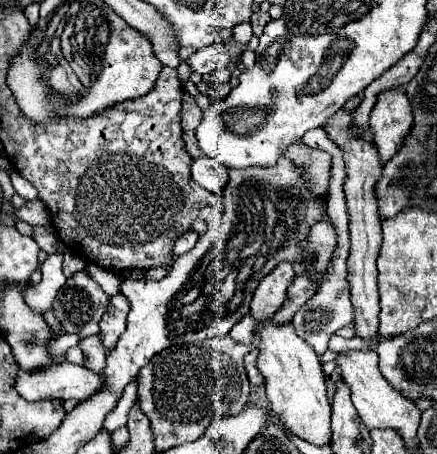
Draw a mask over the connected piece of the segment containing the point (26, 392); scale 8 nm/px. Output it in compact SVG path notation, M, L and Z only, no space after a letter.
M70 362L42 366L32 372L18 368L16 382L18 394L30 402L44 398L84 400L102 386L102 378L98 374Z

